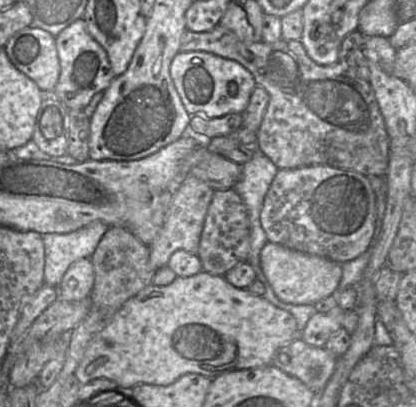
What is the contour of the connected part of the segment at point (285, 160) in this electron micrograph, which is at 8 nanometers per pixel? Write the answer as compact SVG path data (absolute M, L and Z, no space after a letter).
M219 24L209 31L187 30L180 44L181 52L204 51L235 60L249 70L258 86L269 94L269 102L257 133L256 148L279 169L310 165L328 165L354 170L365 176L385 178L388 165L389 137L384 119L369 81L358 78L343 60L332 65L320 65L306 53L300 40L279 39L274 43L246 42L233 31Z

